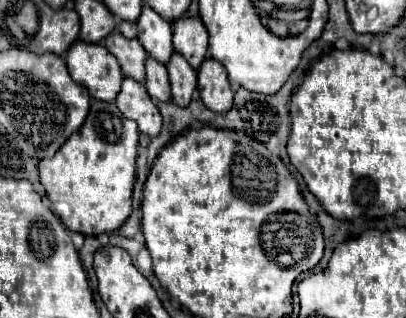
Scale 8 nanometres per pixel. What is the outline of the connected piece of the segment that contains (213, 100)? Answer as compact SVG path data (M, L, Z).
M205 60L197 72L197 78L201 100L209 110L227 112L233 106L233 90L227 80L227 72L217 60Z

